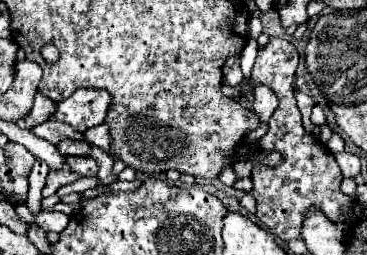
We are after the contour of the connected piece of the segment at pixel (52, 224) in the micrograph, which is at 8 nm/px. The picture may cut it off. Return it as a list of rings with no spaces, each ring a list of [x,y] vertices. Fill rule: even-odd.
[[[18,205],[16,213],[22,217],[24,223],[28,225],[38,225],[44,231],[56,231],[62,233],[68,225],[68,215],[66,213],[52,213],[52,211],[40,211],[40,213],[30,213],[26,205]]]

